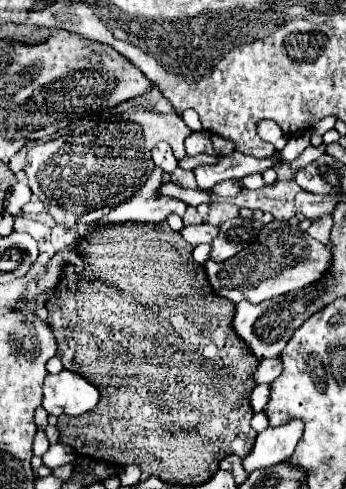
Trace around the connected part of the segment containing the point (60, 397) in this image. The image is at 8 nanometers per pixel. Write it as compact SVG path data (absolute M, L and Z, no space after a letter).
M62 369L58 375L46 375L42 405L54 417L62 413L82 415L86 411L92 411L100 399L100 389L78 373Z

